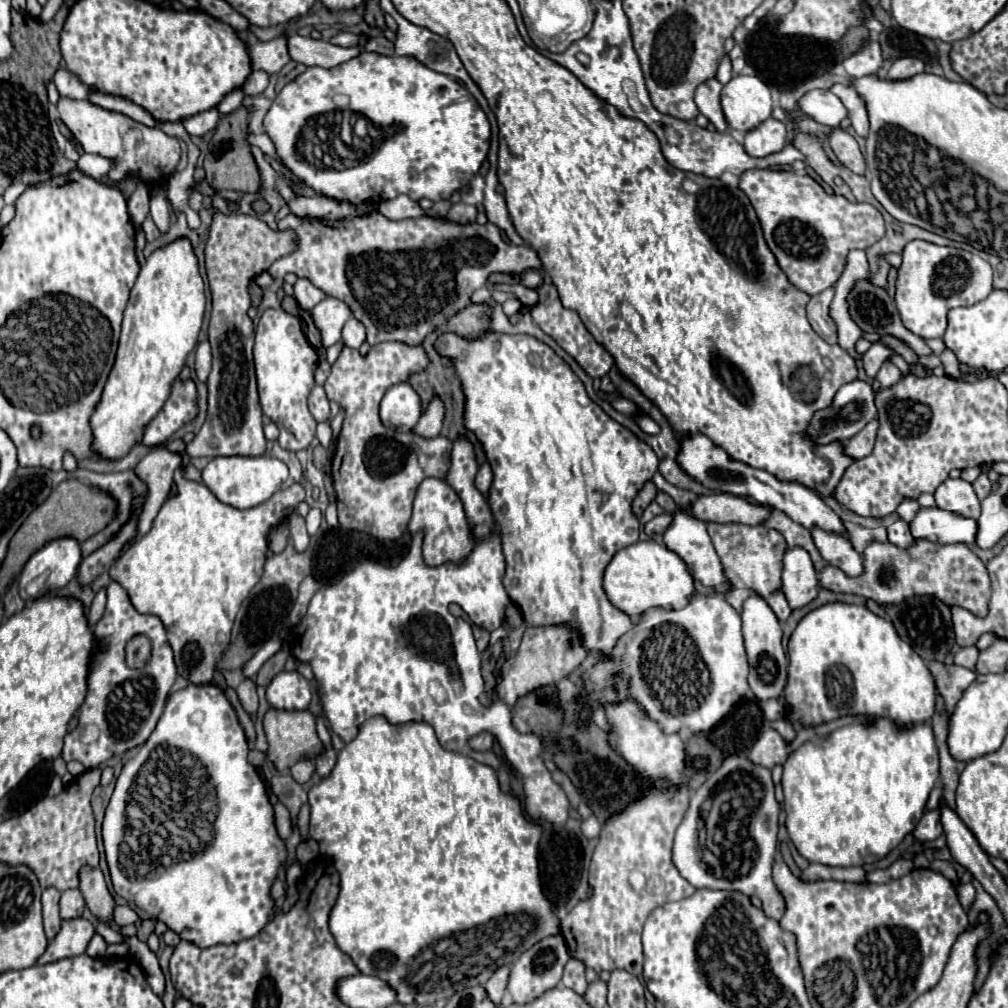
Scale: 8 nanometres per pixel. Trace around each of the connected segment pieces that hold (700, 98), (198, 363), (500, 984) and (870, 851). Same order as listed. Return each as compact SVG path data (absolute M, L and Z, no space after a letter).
M709 79L709 81L701 83L695 91L695 103L697 103L699 111L715 125L717 131L727 131L729 125L725 121L721 101L719 101L721 89L723 89L723 85L717 79Z
M208 341L199 343L195 352L195 373L197 379L206 382L211 371L212 353Z
M499 967L493 975L491 975L491 979L487 981L487 985L485 985L485 989L487 989L487 995L489 995L489 999L493 1001L493 1003L501 1003L501 999L503 999L503 995L505 995L505 989L507 989L507 979L509 979L509 967Z
M871 717L841 727L817 741L805 741L783 765L785 825L797 851L809 863L829 867L861 867L883 859L911 833L925 813L929 791L939 779L939 755L929 725L897 725L885 717Z

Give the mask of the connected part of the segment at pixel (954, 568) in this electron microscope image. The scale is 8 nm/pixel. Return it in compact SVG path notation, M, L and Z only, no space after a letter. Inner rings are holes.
M871 541L863 551L863 573L849 577L833 565L825 565L825 589L835 593L855 593L879 605L899 605L915 595L931 595L949 607L961 607L977 617L985 617L991 597L991 581L985 563L969 545L915 541L911 547L897 547L889 541Z

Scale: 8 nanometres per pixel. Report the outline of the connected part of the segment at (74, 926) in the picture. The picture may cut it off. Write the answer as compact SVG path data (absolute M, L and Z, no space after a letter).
M83 917L63 921L59 933L53 937L53 941L49 941L47 951L39 957L37 965L53 963L53 961L59 961L65 957L83 955L93 933L95 933L95 929L93 929L91 921L87 921Z

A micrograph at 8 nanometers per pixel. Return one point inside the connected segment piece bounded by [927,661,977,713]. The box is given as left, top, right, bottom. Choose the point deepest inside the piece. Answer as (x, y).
(951, 681)

